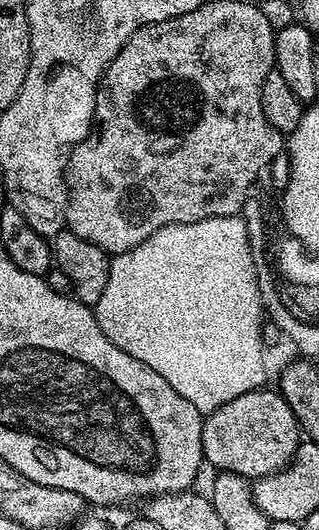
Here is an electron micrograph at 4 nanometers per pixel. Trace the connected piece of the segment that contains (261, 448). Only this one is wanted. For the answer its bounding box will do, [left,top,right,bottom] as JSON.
[203,391,301,478]

